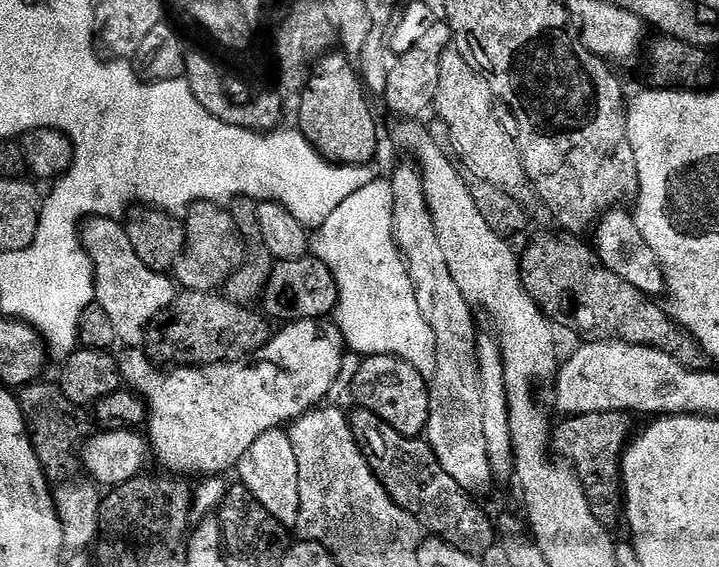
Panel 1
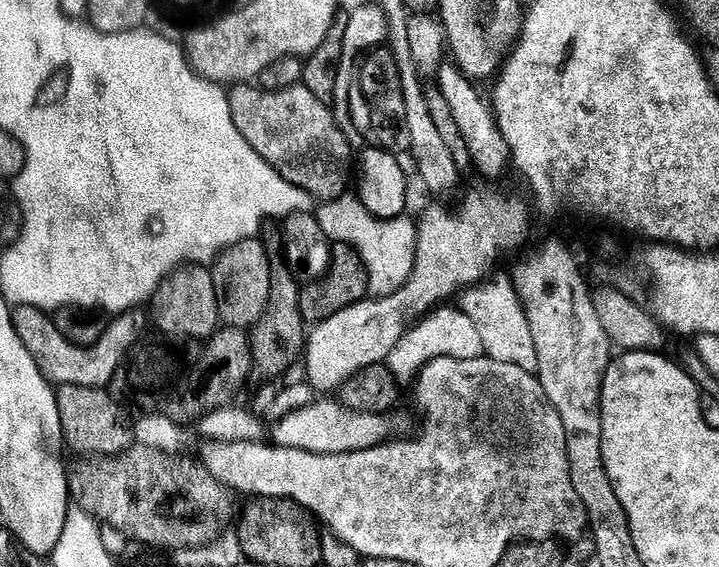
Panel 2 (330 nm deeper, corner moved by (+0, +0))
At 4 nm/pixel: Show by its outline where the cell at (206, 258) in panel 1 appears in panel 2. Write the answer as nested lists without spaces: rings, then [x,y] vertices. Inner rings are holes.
[[[257,238],[238,242],[233,248],[221,252],[214,261],[211,274],[218,294],[218,310],[221,321],[227,327],[251,329],[266,310],[272,289],[273,261],[268,260],[268,252],[262,241]]]

